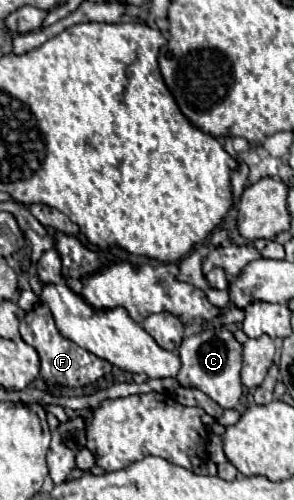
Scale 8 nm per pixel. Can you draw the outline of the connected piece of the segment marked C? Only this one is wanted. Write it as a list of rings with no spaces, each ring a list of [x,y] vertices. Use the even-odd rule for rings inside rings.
[[[206,330],[192,334],[182,340],[178,348],[178,356],[182,362],[180,372],[176,374],[180,386],[194,386],[202,390],[224,410],[238,406],[242,396],[242,382],[240,382],[242,344],[232,336],[230,330]]]

